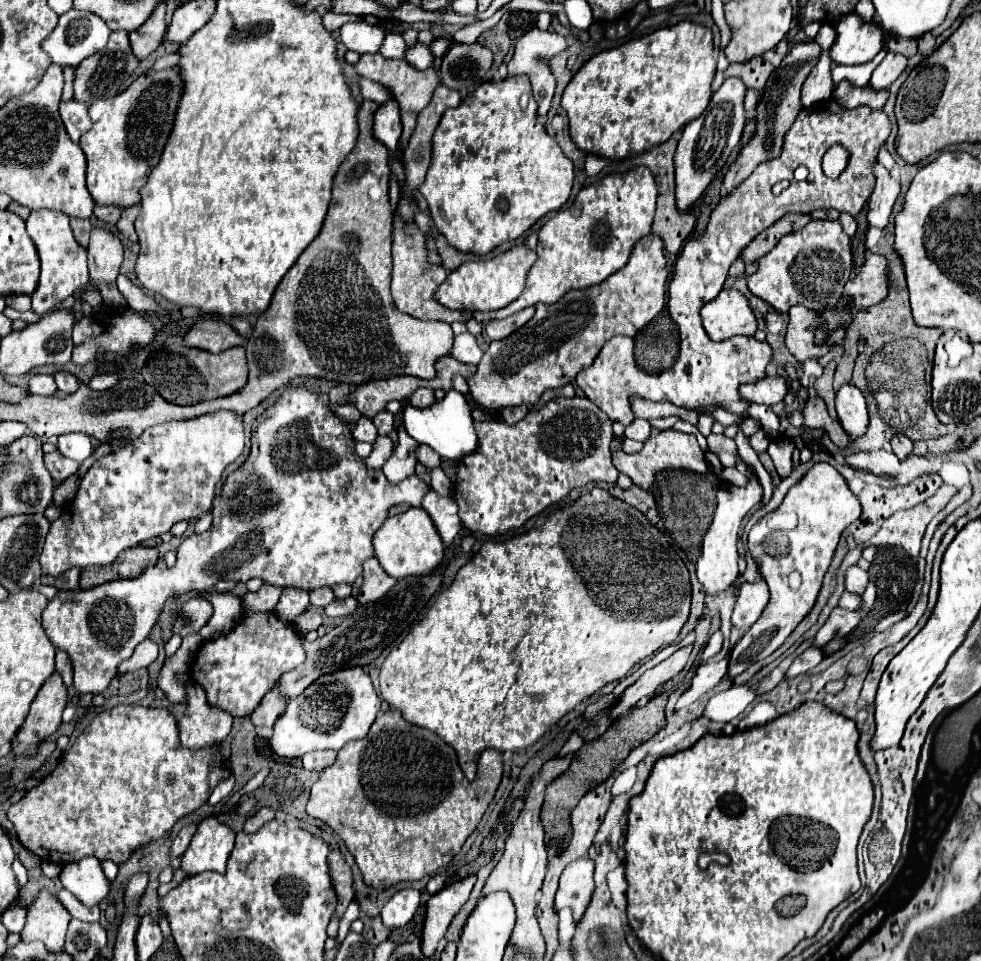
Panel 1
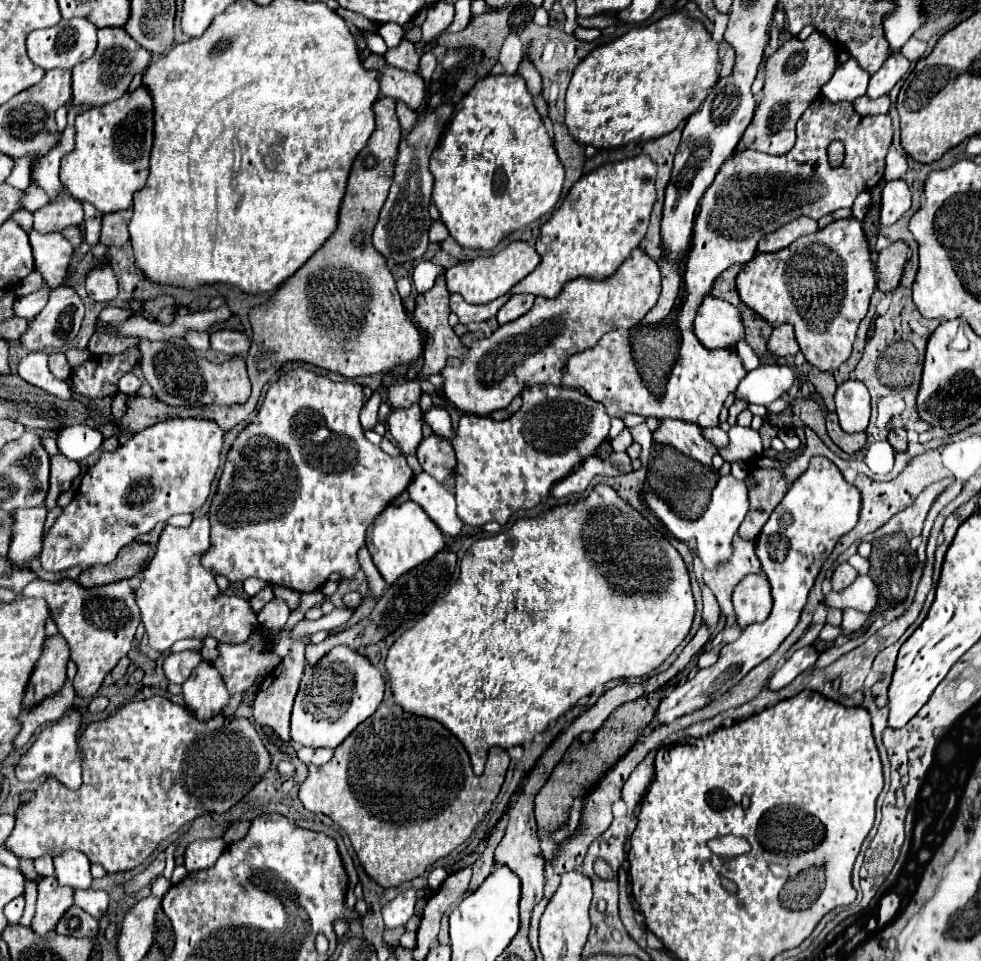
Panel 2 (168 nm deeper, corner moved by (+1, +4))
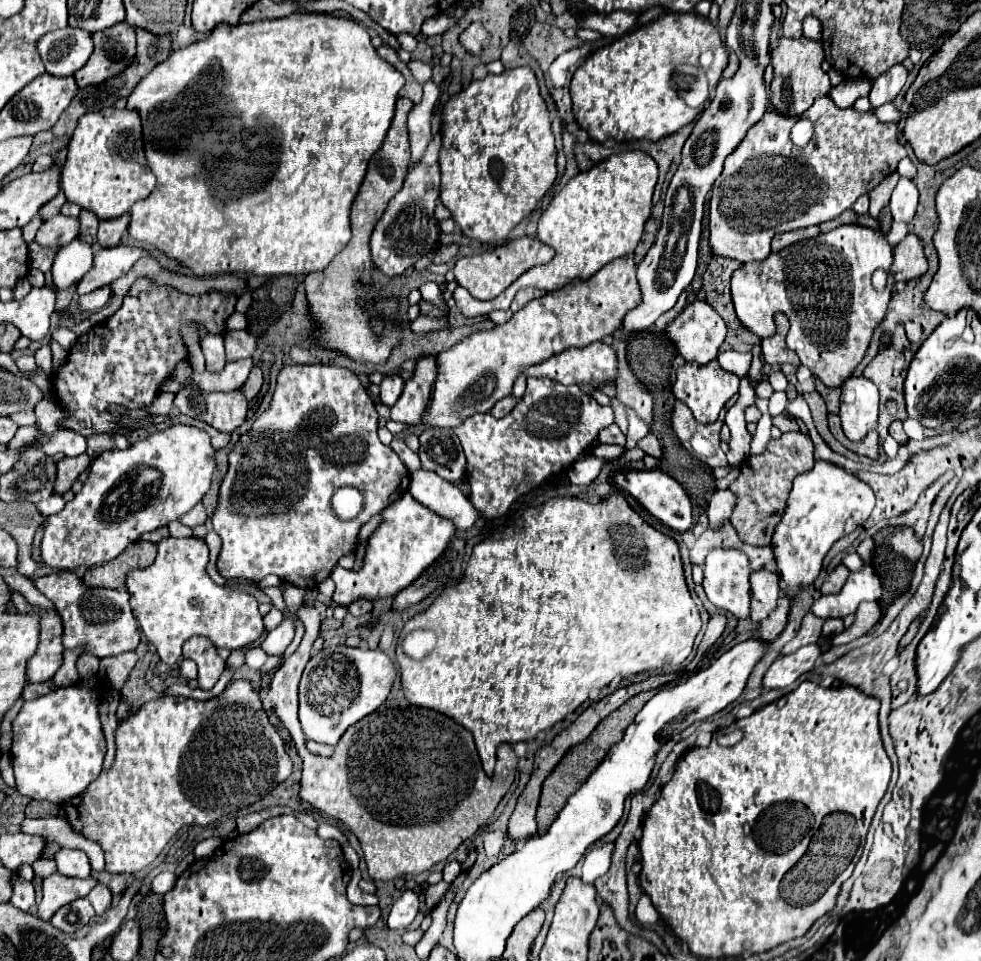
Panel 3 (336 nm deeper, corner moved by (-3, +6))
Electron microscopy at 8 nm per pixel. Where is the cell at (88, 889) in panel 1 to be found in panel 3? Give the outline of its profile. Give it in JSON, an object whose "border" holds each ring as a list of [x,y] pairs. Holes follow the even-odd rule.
{"border":[[[60,848],[54,854],[54,862],[56,862],[56,870],[64,876],[76,876],[76,878],[86,878],[90,876],[92,868],[88,862],[88,856],[82,850],[68,850],[68,848]]]}

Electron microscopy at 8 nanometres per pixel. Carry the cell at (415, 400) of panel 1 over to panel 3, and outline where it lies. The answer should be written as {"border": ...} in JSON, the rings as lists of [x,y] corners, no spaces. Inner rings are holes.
{"border":[[[384,376],[382,384],[380,384],[380,402],[386,404],[386,406],[392,406],[400,394],[402,394],[402,388],[404,388],[404,380],[400,376]]]}

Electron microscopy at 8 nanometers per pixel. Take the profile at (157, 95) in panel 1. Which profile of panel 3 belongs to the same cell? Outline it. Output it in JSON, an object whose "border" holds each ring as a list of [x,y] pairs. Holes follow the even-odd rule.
{"border":[[[104,108],[84,114],[68,144],[60,186],[68,202],[94,212],[98,220],[118,218],[130,212],[132,204],[148,198],[156,186],[156,178],[144,158],[140,116],[126,108]]]}

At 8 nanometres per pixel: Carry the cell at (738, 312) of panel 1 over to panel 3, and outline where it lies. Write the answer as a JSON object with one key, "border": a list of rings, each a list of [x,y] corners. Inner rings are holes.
{"border":[[[694,300],[692,304],[686,304],[672,322],[666,324],[664,332],[666,332],[668,340],[674,342],[678,354],[686,362],[708,364],[710,360],[716,358],[718,348],[722,346],[722,342],[726,338],[726,322],[714,312],[714,308],[710,304],[706,304],[704,300]]]}

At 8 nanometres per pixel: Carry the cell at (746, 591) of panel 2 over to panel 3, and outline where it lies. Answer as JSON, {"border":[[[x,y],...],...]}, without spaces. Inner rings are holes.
{"border":[[[756,570],[750,578],[752,584],[752,622],[762,622],[774,608],[778,600],[778,584],[780,576],[768,570]]]}

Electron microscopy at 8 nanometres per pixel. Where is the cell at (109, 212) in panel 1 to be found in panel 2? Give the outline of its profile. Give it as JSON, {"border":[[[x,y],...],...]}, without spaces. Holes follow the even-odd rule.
{"border":[[[84,204],[84,238],[86,244],[94,246],[100,238],[100,228],[102,228],[102,212],[96,212],[96,208],[92,204]]]}

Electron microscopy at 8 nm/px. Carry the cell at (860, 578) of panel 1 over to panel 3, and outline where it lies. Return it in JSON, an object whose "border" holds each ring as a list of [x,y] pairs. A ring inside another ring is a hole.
{"border":[[[844,564],[836,566],[836,568],[826,576],[826,580],[824,580],[820,592],[822,592],[822,594],[836,594],[836,592],[844,586],[848,574],[850,574],[850,570],[848,570]]]}

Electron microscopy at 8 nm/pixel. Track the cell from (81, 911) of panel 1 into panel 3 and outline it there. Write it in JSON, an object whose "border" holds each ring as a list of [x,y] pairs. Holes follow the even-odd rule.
{"border":[[[104,884],[94,886],[94,888],[90,890],[90,894],[88,894],[88,900],[92,902],[92,906],[94,906],[96,914],[104,914],[104,912],[108,910],[108,906],[110,906],[110,900],[112,900],[110,888],[108,888],[108,886],[104,886]]]}

